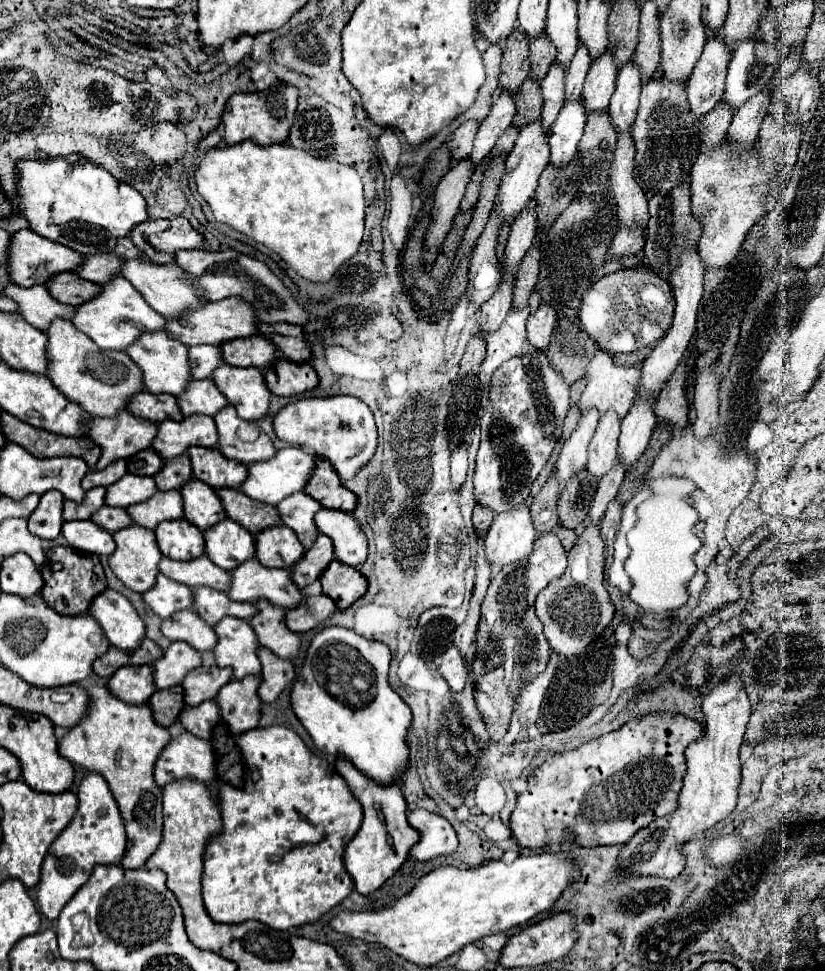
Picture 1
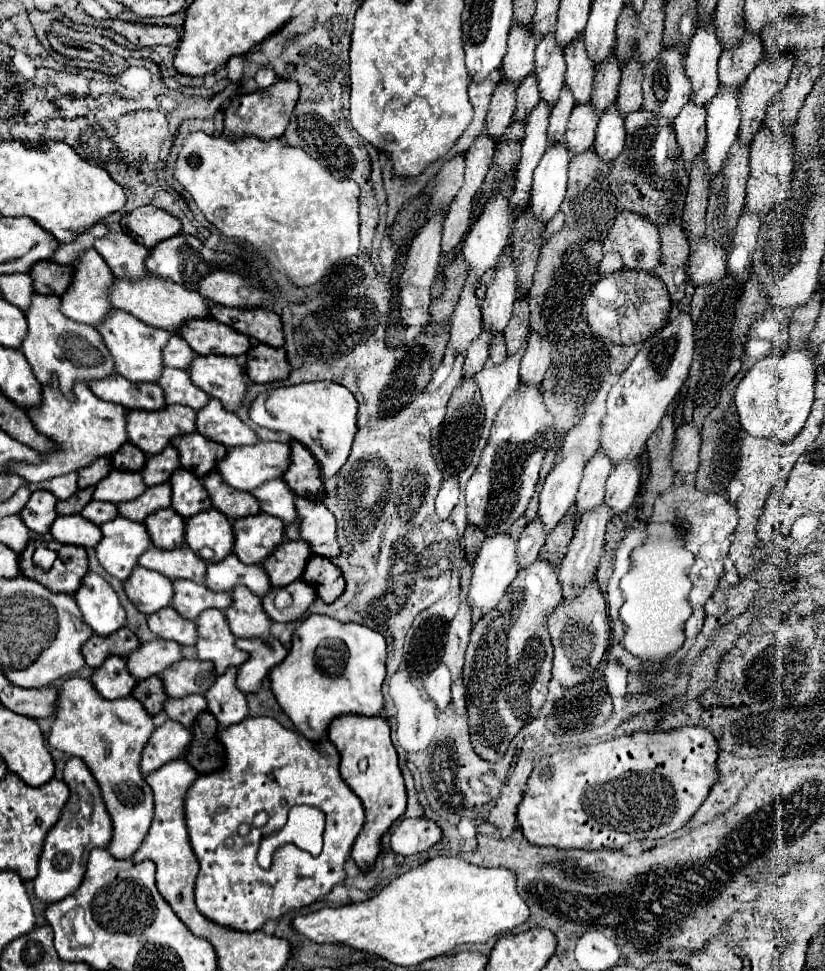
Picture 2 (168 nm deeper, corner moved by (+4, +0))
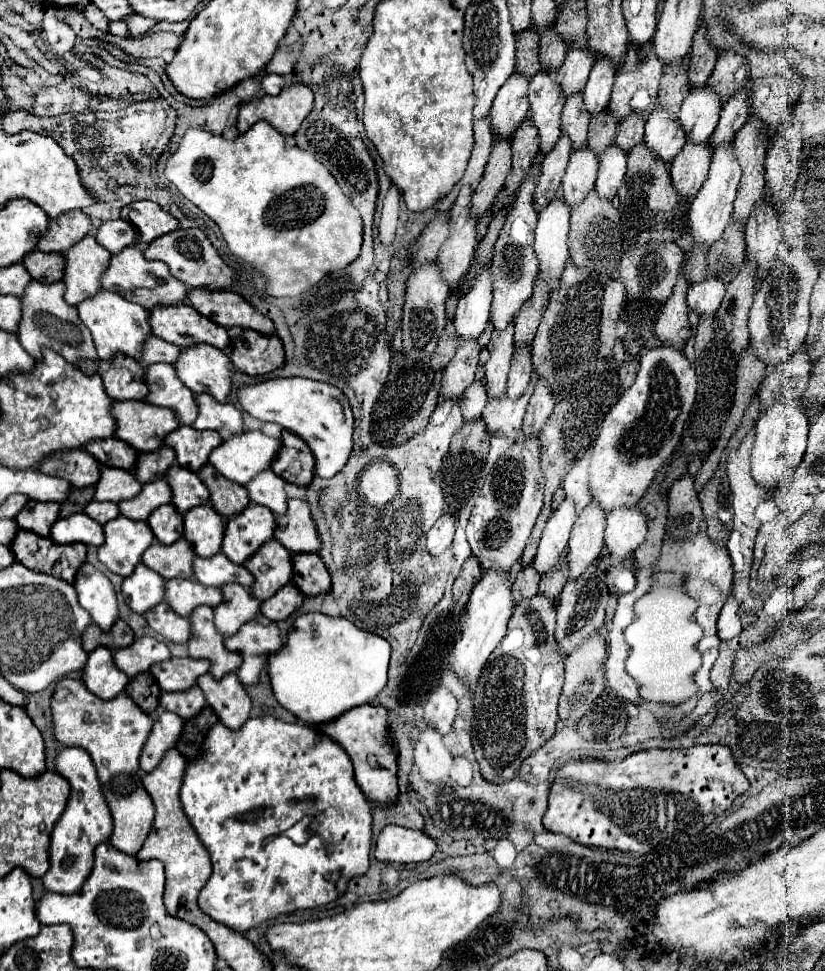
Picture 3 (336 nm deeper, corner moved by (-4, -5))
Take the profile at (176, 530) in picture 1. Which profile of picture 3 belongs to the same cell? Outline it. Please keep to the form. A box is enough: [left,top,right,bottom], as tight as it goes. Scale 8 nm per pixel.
[147,503,183,545]

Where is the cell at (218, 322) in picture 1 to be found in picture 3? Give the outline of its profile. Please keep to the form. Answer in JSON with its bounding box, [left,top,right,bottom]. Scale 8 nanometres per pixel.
[101,245,189,309]

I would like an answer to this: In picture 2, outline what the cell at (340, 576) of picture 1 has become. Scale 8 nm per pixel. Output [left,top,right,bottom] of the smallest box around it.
[303,556,345,604]

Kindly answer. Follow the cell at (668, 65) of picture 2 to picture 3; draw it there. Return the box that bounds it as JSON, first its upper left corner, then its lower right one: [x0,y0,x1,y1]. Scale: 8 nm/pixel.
[645,109,685,165]

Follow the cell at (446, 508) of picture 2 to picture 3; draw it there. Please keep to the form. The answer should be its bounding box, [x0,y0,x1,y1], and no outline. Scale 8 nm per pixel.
[427,515,455,557]

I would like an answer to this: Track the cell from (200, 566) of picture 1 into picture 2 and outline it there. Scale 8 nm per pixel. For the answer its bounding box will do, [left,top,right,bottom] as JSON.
[139,546,207,584]

